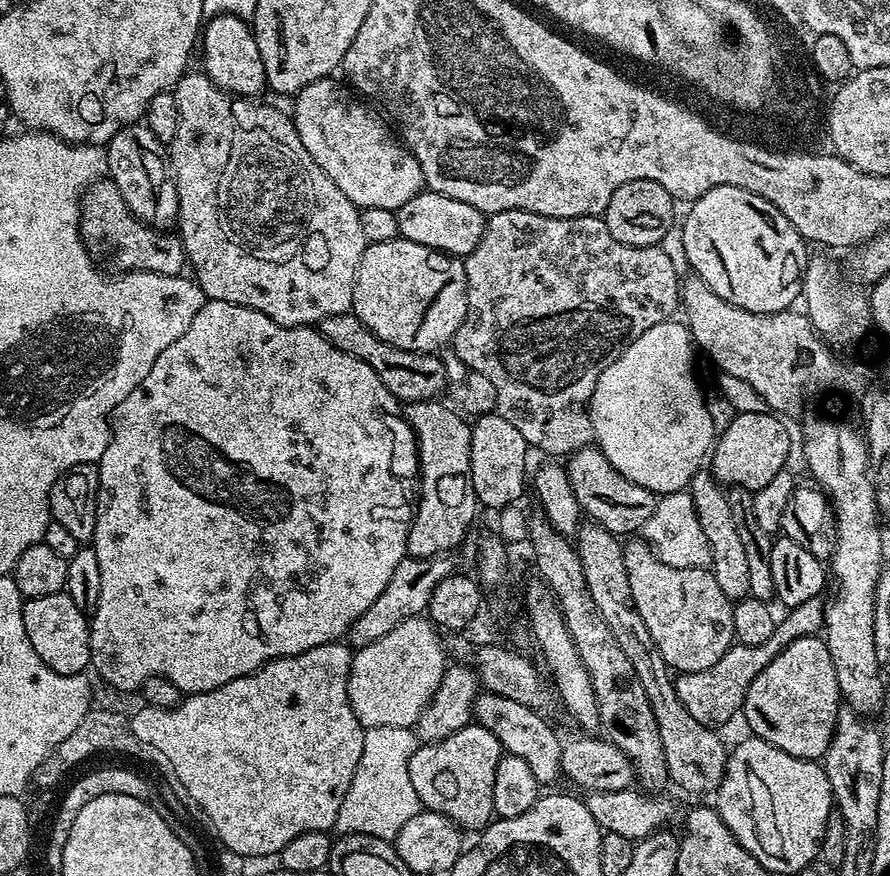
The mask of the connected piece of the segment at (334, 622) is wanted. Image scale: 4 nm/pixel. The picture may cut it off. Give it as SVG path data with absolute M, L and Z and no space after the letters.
M205 299L202 310L194 314L194 322L190 322L190 330L178 338L178 342L170 342L162 354L150 366L150 374L142 378L142 382L122 402L110 417L110 435L108 445L98 461L100 470L100 485L96 495L96 529L92 535L91 543L98 554L98 570L102 570L102 594L98 594L98 606L90 616L90 650L92 658L91 667L96 667L96 672L112 688L120 692L135 693L151 676L170 678L174 686L180 688L181 693L191 694L194 692L209 692L215 688L226 686L226 682L234 682L234 678L242 678L251 672L257 672L263 664L269 660L279 660L281 656L297 656L311 648L317 648L323 644L330 644L339 641L341 637L351 628L353 622L362 618L362 614L370 608L374 598L382 594L386 588L386 582L390 582L390 574L398 570L398 562L402 562L408 550L408 526L414 515L414 504L408 501L408 488L404 480L395 472L392 467L396 464L400 452L396 449L396 439L409 439L410 425L403 415L396 413L397 405L393 403L392 396L386 390L386 386L370 370L366 362L338 350L338 346L330 346L326 338L312 326L285 326L274 322L266 314L262 314L253 308L247 308L234 302L222 302L221 300Z

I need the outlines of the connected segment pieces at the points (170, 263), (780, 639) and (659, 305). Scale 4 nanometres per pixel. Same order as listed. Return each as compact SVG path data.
M101 178L83 189L80 201L80 243L97 265L109 264L117 268L115 271L120 274L153 272L163 276L178 276L186 268L184 243L179 235L165 234L136 219L111 178Z
M815 596L810 598L810 602L802 602L802 606L787 609L783 613L785 616L781 615L777 619L774 634L770 634L770 638L766 638L762 646L733 643L726 654L722 654L722 658L714 662L714 666L697 672L679 673L674 680L676 693L682 706L690 710L690 718L694 718L694 722L702 722L702 726L717 730L723 729L727 720L732 720L735 716L737 719L754 678L758 678L758 674L762 674L762 670L766 670L766 666L770 666L770 662L774 662L774 658L778 658L778 654L783 648L790 646L790 642L803 636L815 636L823 629L826 604L822 601L820 596Z
M506 210L491 213L484 221L484 233L480 244L469 256L463 257L466 286L468 287L468 309L464 315L462 326L452 335L450 348L456 351L456 356L465 364L465 369L486 374L490 382L494 382L494 390L498 390L496 411L502 418L506 418L526 438L526 442L533 449L541 448L549 452L552 458L567 458L580 448L587 448L593 443L592 417L589 401L598 378L625 348L632 345L650 326L658 326L658 322L671 320L677 315L681 307L682 278L674 270L670 258L659 246L639 248L633 244L623 244L610 234L603 219L598 216L579 216L578 218L550 218L539 216L533 212L522 210Z

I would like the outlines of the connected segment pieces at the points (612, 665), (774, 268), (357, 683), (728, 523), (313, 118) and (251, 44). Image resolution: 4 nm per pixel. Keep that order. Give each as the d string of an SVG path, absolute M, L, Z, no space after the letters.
M536 514L528 521L527 543L532 544L532 552L536 555L539 579L555 594L566 630L570 630L570 638L594 686L603 735L626 754L632 764L635 783L645 793L660 794L664 787L669 787L670 781L666 758L662 754L662 738L658 738L658 722L654 710L650 710L650 698L646 698L646 690L642 690L634 666L626 654L622 654L622 646L618 646L614 634L610 634L610 626L606 626L594 598L590 598L590 586L586 586L586 574L582 574L582 562L573 541L555 532L543 515Z
M734 186L711 188L689 208L692 209L689 210L688 217L682 221L688 266L695 275L707 282L714 294L742 310L752 312L782 312L795 305L792 303L796 296L801 295L810 252L804 237L798 234L798 230L786 218L786 214L782 214L782 210L766 202L766 198L758 198L758 194L750 194Z
M411 616L406 622L394 626L390 634L378 638L378 642L359 649L353 655L352 669L348 675L348 697L358 722L365 730L378 726L412 728L418 723L425 706L432 701L432 695L438 690L446 667L446 648L439 635L441 633L431 620Z
M708 470L697 471L686 490L692 496L692 505L698 514L702 532L706 534L706 542L712 544L710 570L714 574L714 582L718 582L722 594L726 594L728 600L735 602L746 599L750 594L750 569L746 559L746 546L742 546L738 526L734 526L734 514L730 510L727 491Z
M325 78L310 82L310 86L297 92L294 97L296 112L294 111L294 123L298 130L298 138L302 138L302 146L318 162L318 166L350 198L350 202L357 208L401 208L410 198L417 196L425 187L424 175L411 152L394 135L393 129L383 119L379 120L367 103L359 104L355 95L348 96L349 89L343 83L335 84L335 79Z
M229 15L211 17L202 30L202 48L203 44L203 71L221 90L236 98L256 98L260 91L265 91L268 82L266 70L262 64L262 54L258 54L256 35L252 33L247 19Z

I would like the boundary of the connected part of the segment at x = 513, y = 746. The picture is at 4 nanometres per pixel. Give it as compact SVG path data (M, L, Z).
M489 692L479 693L473 708L475 723L490 729L499 738L501 747L511 756L521 757L541 785L548 786L556 776L559 777L559 763L563 743L561 737L540 716L537 709L523 706L510 698L502 698Z

